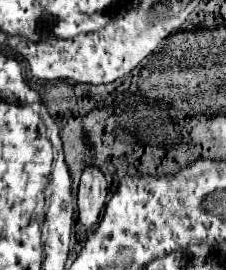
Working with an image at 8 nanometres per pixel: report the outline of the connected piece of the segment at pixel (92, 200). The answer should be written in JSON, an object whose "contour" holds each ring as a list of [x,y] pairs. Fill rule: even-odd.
{"contour":[[[87,167],[81,175],[81,183],[77,191],[79,223],[85,229],[93,229],[93,225],[97,223],[105,199],[107,199],[107,181],[103,173],[95,167]]]}

